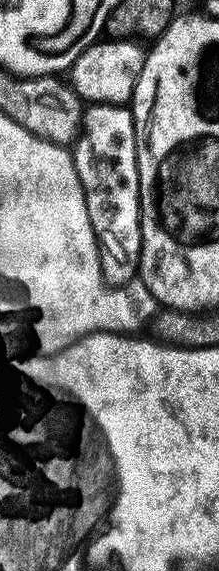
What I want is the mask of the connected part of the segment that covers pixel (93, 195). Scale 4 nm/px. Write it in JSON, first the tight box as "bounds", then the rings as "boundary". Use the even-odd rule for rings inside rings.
{"bounds":[71,103,140,287],"boundary":[[[92,103],[83,110],[78,133],[71,146],[72,162],[78,171],[90,215],[90,227],[100,247],[100,268],[112,287],[124,287],[140,268],[140,176],[136,162],[136,124],[127,104]]]}

